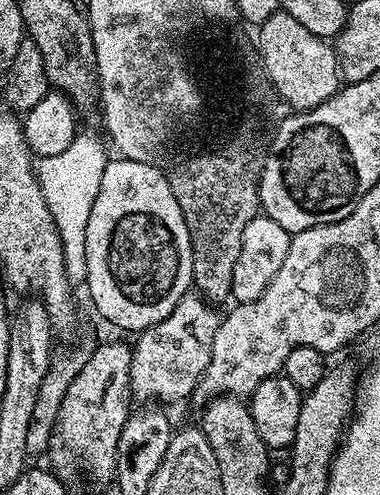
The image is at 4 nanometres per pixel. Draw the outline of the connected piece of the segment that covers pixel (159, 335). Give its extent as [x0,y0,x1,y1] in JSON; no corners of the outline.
[129,291,222,402]

